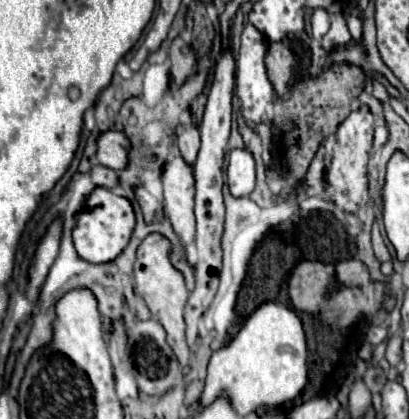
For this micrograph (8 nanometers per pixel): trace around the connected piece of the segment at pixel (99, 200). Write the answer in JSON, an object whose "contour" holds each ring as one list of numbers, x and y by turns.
{"contour":[[96,186,88,194,82,208,74,214,74,220,76,220,76,224,72,228,72,238,74,238,76,252,80,258,94,262,94,264,114,260,126,248,126,244,132,236,134,224,136,224,132,204,126,198,122,198,102,186]]}

